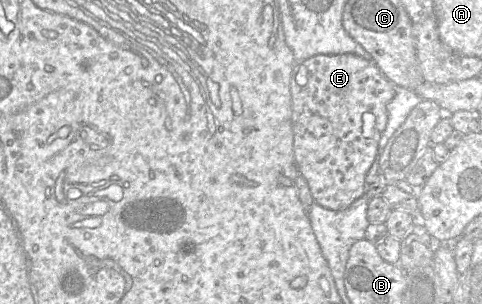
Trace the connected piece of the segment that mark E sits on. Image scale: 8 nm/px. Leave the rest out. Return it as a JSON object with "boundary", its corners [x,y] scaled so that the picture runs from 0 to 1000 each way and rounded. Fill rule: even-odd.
{"boundary":[[[737,178],[654,181],[631,201],[612,201],[602,257],[604,316],[604,411],[608,421],[610,510],[618,549],[618,572],[631,579],[651,661],[685,691],[703,694],[726,678],[755,641],[759,628],[757,582],[770,553],[782,503],[784,474],[801,418],[803,345],[820,313],[820,276],[805,263],[780,211]]]}

